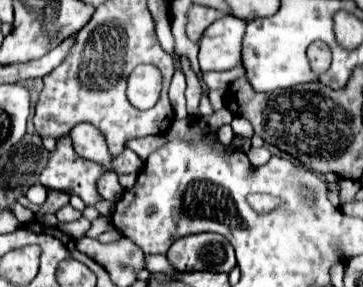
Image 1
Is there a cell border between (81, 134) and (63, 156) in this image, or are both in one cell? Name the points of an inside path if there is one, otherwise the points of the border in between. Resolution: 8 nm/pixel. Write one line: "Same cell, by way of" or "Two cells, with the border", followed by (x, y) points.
Two cells, with the border (70, 136), (73, 148), (79, 156), (88, 158), (90, 161), (97, 161), (102, 167), (106, 168), (106, 171)

